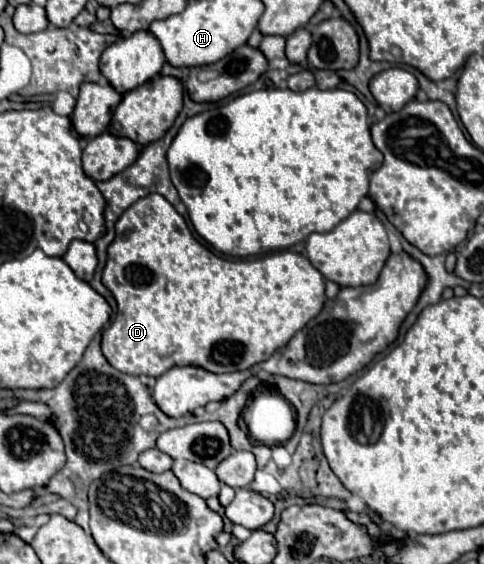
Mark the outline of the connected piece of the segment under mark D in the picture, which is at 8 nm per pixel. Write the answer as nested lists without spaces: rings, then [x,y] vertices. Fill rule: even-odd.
[[[149,194],[141,200],[137,200],[133,206],[129,206],[121,218],[115,224],[115,240],[109,244],[107,248],[107,264],[103,268],[101,280],[105,284],[105,288],[109,288],[109,292],[113,294],[115,302],[117,302],[117,316],[113,320],[113,324],[103,332],[103,340],[101,340],[101,350],[103,356],[107,358],[107,362],[125,372],[125,374],[133,374],[133,376],[161,376],[165,374],[169,368],[173,366],[199,366],[207,372],[215,372],[215,374],[225,374],[225,372],[237,372],[237,370],[245,370],[257,362],[263,362],[265,358],[269,358],[275,350],[279,350],[281,346],[285,346],[293,334],[297,334],[297,330],[301,330],[311,318],[315,318],[325,302],[325,282],[323,276],[317,268],[311,266],[311,262],[295,252],[273,252],[261,258],[251,258],[251,260],[225,260],[219,258],[217,254],[213,254],[211,250],[207,250],[203,244],[199,244],[185,218],[181,214],[175,212],[175,208],[161,196],[161,194]]]

